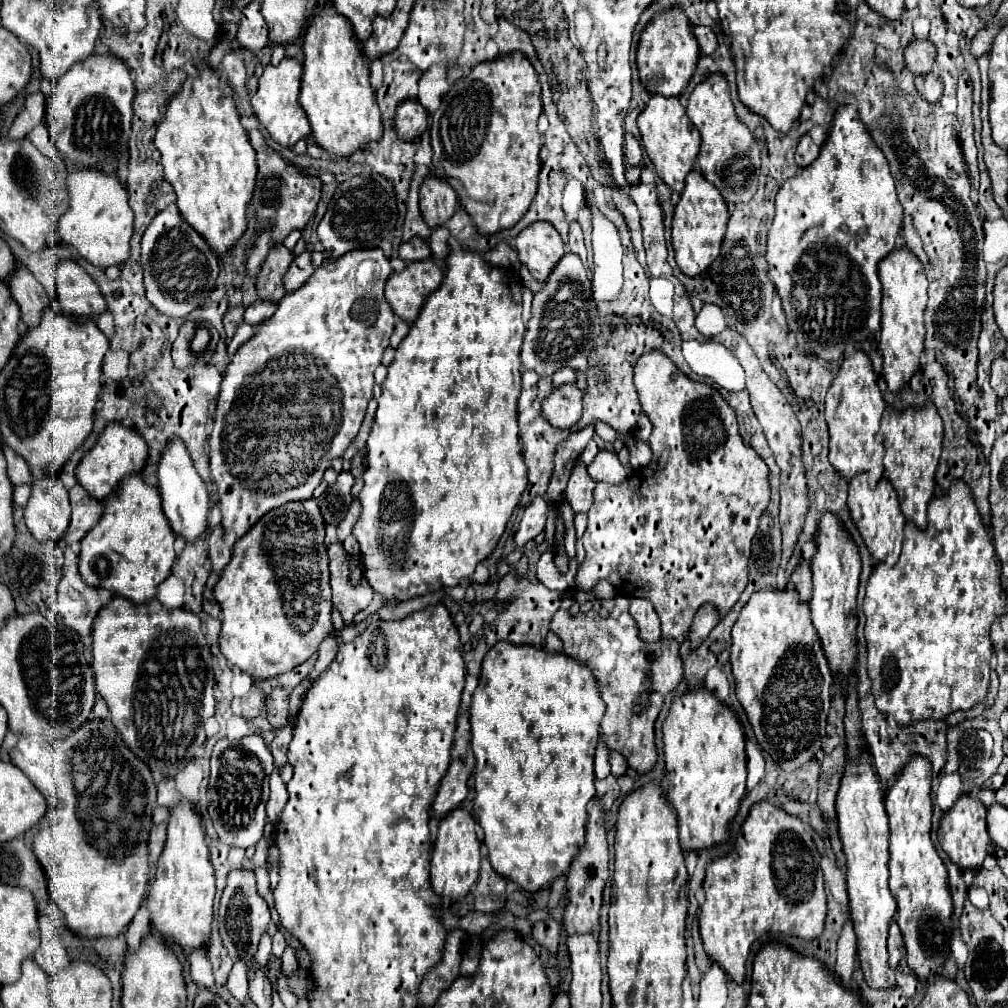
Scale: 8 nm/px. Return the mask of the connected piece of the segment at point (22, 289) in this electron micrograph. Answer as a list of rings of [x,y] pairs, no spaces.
[[[17,264],[15,274],[11,274],[9,278],[9,290],[21,308],[21,318],[25,326],[27,328],[37,326],[37,322],[41,322],[43,310],[51,306],[51,300],[43,284],[31,272],[27,272],[21,264]]]

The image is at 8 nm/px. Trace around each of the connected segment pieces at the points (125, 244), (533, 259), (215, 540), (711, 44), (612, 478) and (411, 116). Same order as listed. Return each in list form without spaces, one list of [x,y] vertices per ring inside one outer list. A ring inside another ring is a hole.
[[[69,170],[69,210],[61,216],[57,234],[59,238],[73,246],[87,262],[99,268],[121,266],[131,254],[133,236],[133,210],[129,206],[127,190],[119,184],[117,176],[107,176],[99,170]]]
[[[535,222],[525,228],[515,238],[515,250],[521,264],[527,266],[541,284],[545,284],[545,278],[549,278],[553,266],[557,266],[565,254],[561,236],[547,222]]]
[[[217,524],[209,532],[209,558],[211,558],[215,572],[221,572],[225,568],[225,564],[231,560],[231,548],[223,540],[223,526],[221,524]]]
[[[695,26],[693,32],[695,32],[695,38],[701,46],[701,52],[703,54],[713,54],[715,48],[717,48],[717,38],[715,38],[713,30],[707,28],[707,26]]]
[[[601,450],[595,456],[593,464],[587,468],[587,472],[595,482],[619,482],[619,480],[625,480],[631,474],[631,468],[623,466],[615,452]]]
[[[403,100],[395,114],[397,136],[405,142],[419,138],[427,130],[427,116],[427,110],[417,100]]]

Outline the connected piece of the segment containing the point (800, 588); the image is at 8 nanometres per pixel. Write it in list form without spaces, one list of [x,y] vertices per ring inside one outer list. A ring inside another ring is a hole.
[[[801,562],[801,566],[795,570],[795,574],[791,576],[791,582],[793,582],[795,590],[799,592],[801,602],[807,604],[813,594],[813,584],[811,584],[811,568],[805,562]]]

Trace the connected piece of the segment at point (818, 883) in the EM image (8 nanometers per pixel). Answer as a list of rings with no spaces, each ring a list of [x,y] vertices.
[[[765,800],[751,808],[733,850],[727,856],[717,858],[707,866],[703,890],[707,898],[705,898],[705,904],[701,906],[699,930],[701,930],[705,954],[709,956],[711,962],[719,964],[725,970],[725,974],[737,984],[745,980],[745,964],[747,964],[751,946],[761,936],[771,932],[781,932],[781,934],[793,934],[799,940],[817,940],[825,926],[827,896],[825,896],[817,846],[809,830],[805,828],[805,824],[797,816],[787,814],[785,810]]]

